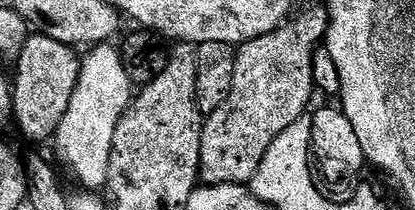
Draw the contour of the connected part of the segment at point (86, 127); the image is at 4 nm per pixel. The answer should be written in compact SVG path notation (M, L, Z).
M98 45L82 58L79 85L75 87L71 105L55 136L56 162L62 168L65 166L83 186L93 191L100 192L107 181L115 129L129 110L134 95L127 69L123 69L121 52L116 46Z

